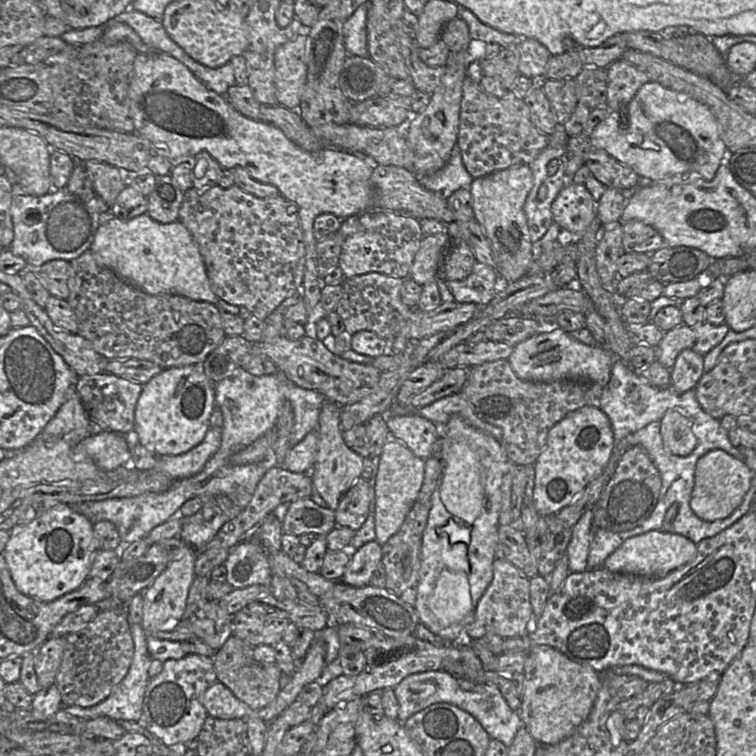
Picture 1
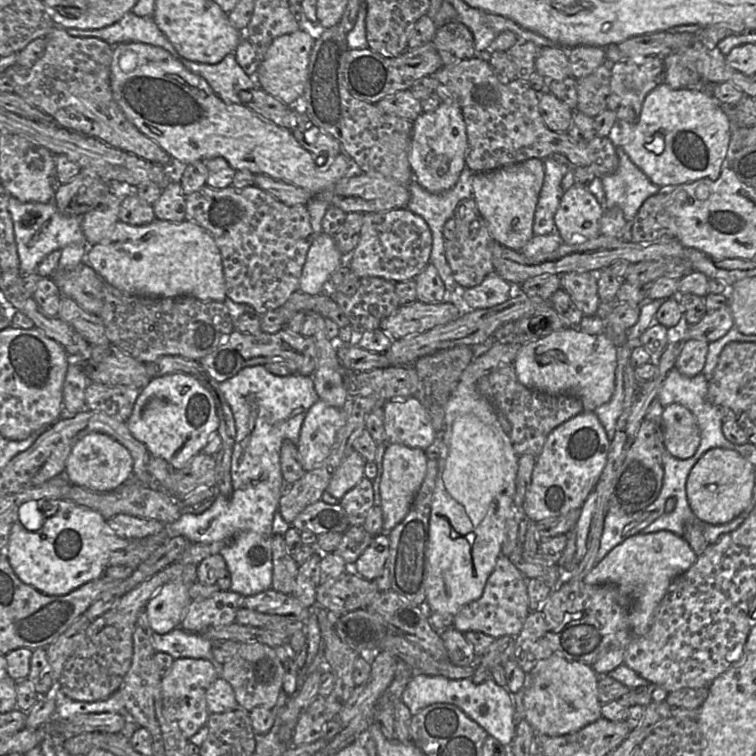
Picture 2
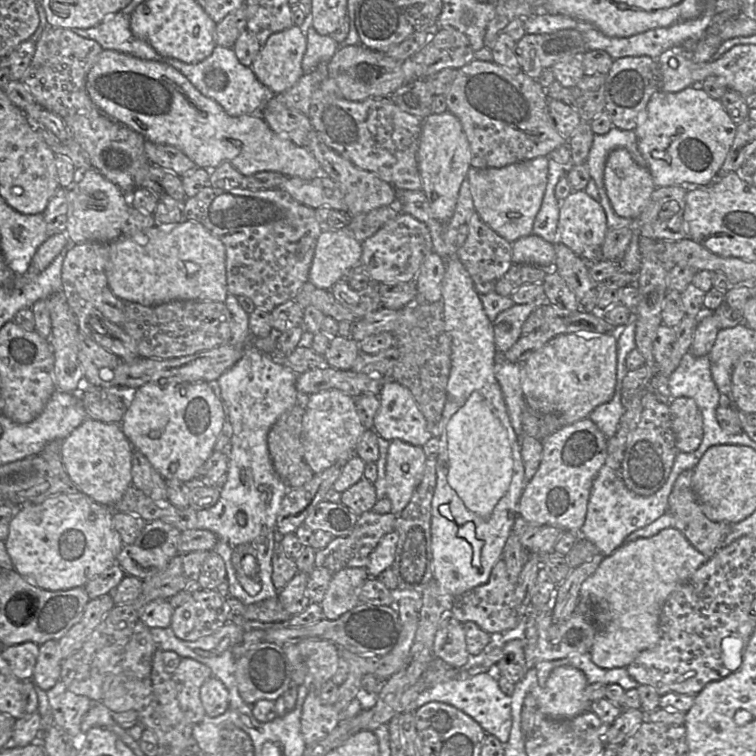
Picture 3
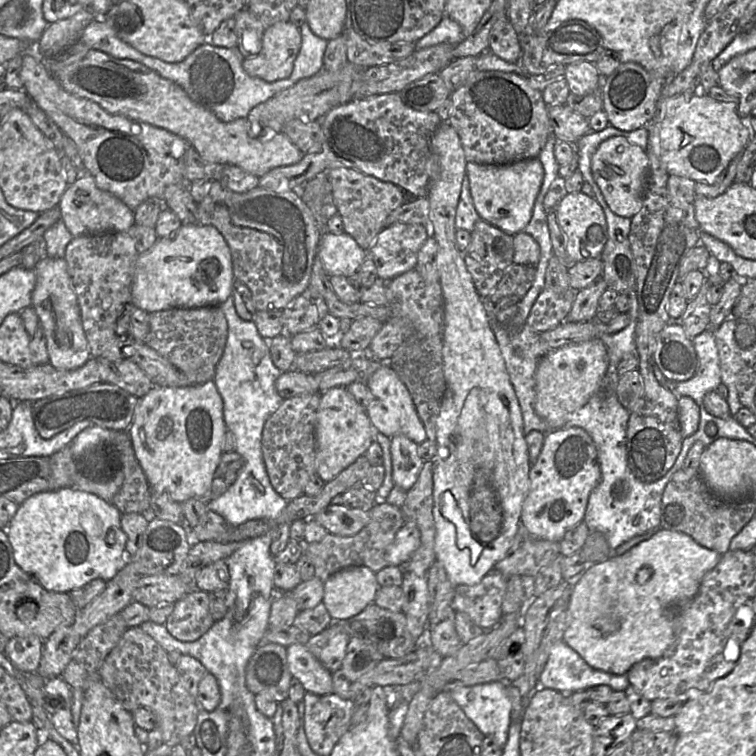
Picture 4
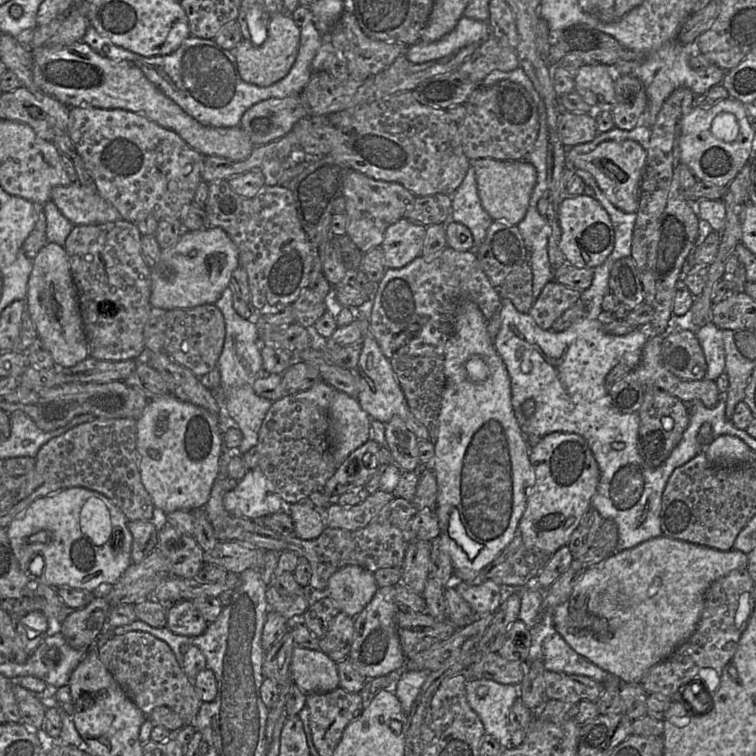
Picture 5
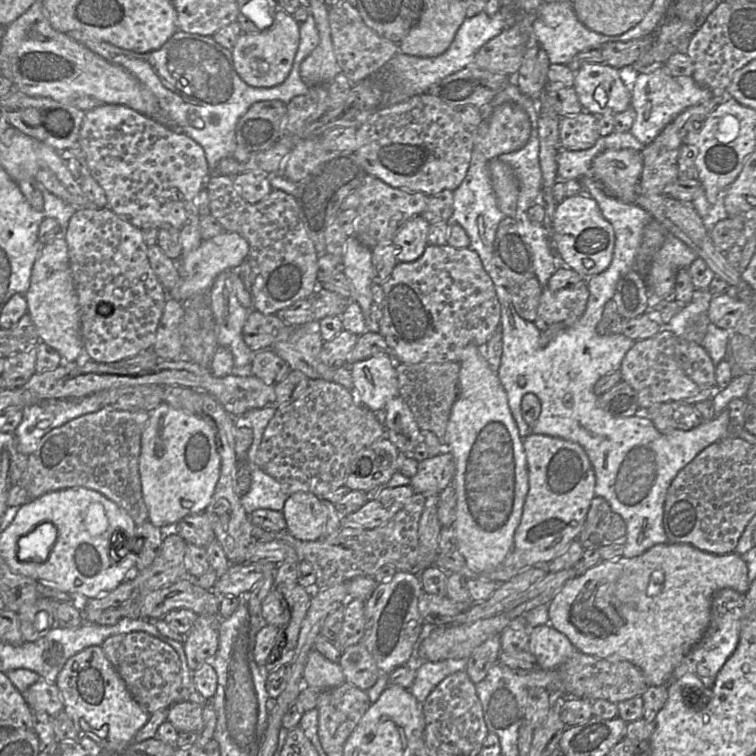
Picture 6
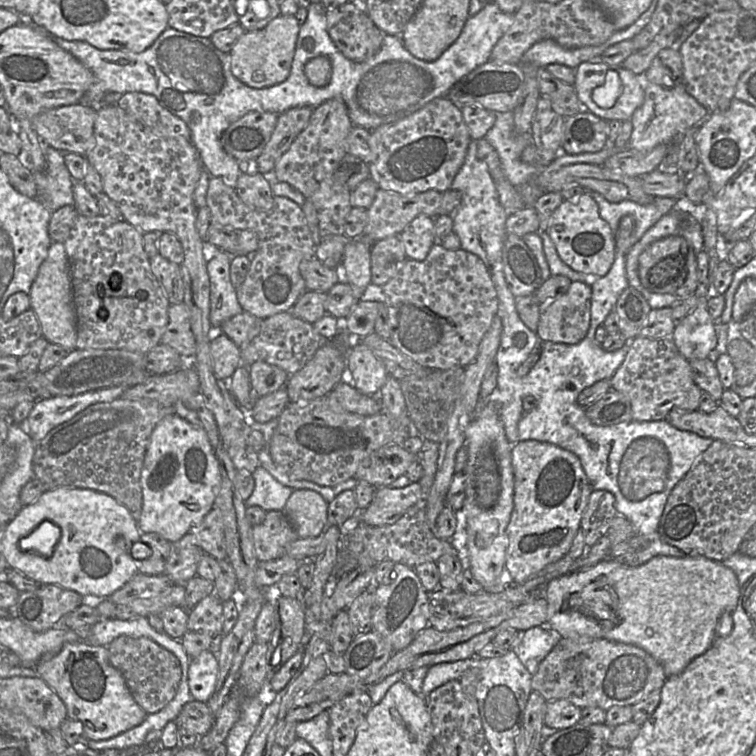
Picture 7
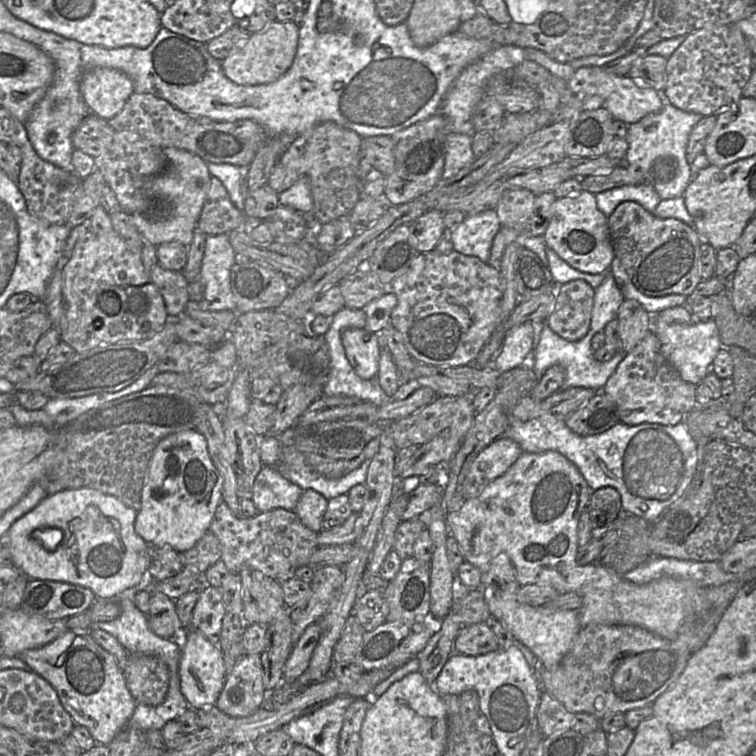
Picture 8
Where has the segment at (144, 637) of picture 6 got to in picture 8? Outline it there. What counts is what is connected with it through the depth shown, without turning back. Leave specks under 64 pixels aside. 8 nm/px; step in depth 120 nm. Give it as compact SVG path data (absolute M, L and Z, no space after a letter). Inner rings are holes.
M130 654L123 673L137 704L158 706L164 702L169 689L169 668L162 659Z

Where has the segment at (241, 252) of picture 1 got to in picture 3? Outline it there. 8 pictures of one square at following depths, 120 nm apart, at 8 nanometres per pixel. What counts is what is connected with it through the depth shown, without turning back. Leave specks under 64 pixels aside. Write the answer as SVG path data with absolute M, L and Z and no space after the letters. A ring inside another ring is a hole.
M206 186L183 203L183 219L205 226L225 246L227 292L235 297L246 296L255 308L267 312L295 299L308 280L317 239L324 229L318 221L315 209L303 205L280 189L233 188L223 190Z

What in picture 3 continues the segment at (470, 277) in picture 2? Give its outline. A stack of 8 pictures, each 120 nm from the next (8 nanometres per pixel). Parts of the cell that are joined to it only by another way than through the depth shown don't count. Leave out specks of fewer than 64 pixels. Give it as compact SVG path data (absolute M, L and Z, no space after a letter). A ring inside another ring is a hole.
M476 211L467 226L467 238L464 244L457 248L456 254L472 278L476 292L479 295L484 295L494 290L498 280L513 265L511 260L512 243L485 224Z

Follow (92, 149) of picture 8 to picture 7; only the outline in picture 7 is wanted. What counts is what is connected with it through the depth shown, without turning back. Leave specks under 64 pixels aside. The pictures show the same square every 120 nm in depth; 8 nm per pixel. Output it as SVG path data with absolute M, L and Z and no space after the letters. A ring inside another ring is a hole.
M82 104L50 108L35 115L32 125L45 144L60 151L87 156L95 146L97 108Z

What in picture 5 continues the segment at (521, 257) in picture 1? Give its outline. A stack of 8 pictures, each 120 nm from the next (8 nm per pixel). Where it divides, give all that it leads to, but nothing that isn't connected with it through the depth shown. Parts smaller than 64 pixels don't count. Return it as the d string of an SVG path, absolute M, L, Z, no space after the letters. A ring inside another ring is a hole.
M470 160L475 170L480 201L493 221L516 225L525 217L537 181L535 167L526 160Z

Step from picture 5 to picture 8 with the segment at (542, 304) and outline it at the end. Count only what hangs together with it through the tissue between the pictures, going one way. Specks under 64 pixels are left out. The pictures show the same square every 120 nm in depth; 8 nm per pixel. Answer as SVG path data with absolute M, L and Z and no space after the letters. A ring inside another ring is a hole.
M584 280L557 285L556 302L545 323L561 338L578 341L588 332L594 289Z

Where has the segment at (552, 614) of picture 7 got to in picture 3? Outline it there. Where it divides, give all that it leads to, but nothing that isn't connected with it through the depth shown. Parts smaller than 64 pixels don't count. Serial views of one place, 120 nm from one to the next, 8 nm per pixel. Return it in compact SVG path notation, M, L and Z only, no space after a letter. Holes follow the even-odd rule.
M676 528L661 530L651 537L623 543L604 557L595 572L581 585L580 600L590 606L596 633L590 649L592 662L600 668L626 668L644 650L653 648L660 639L660 615L666 600L707 562L708 558L695 549Z

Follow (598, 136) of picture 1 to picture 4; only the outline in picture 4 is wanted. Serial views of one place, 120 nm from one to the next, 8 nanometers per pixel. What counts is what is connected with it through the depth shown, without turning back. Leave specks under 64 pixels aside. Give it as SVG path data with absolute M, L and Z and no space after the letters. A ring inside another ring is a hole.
M680 94L658 100L656 112L650 123L658 123L661 162L669 175L692 179L696 182L713 184L729 162L743 152L751 140L751 131L744 125L737 112L737 104L719 102L708 95Z

